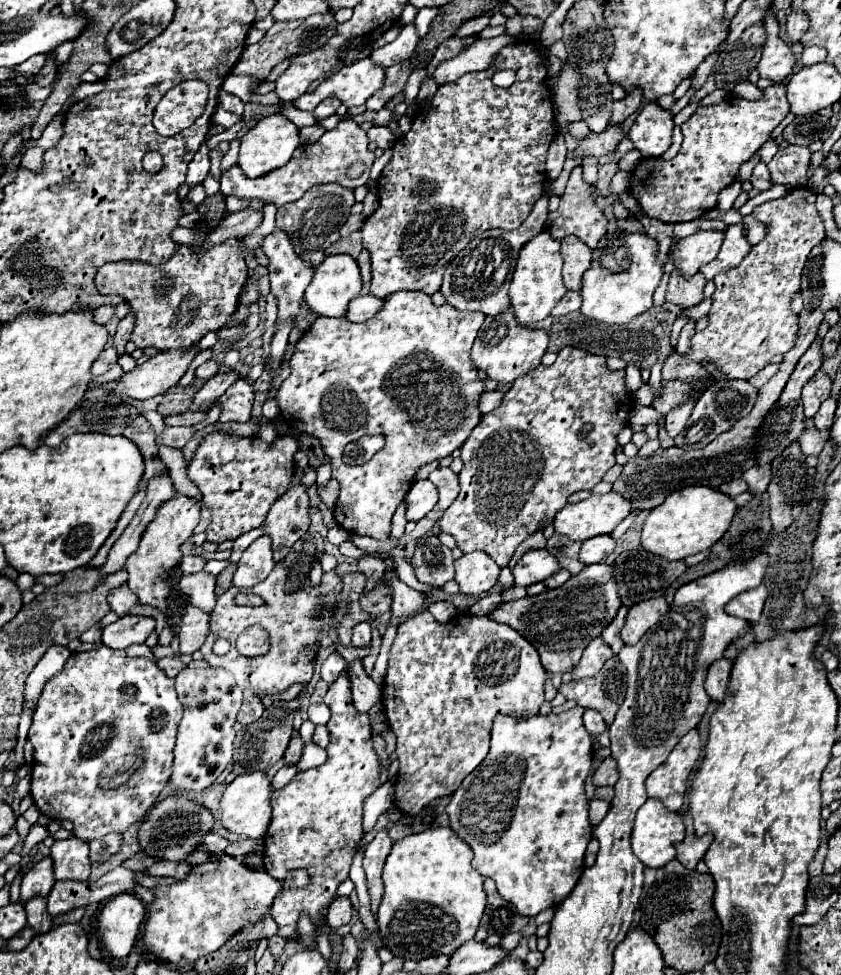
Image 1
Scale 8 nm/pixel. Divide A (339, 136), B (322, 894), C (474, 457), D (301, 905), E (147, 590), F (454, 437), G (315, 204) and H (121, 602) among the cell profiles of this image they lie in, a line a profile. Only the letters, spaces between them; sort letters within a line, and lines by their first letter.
A
B D
C
E
F
G
H

